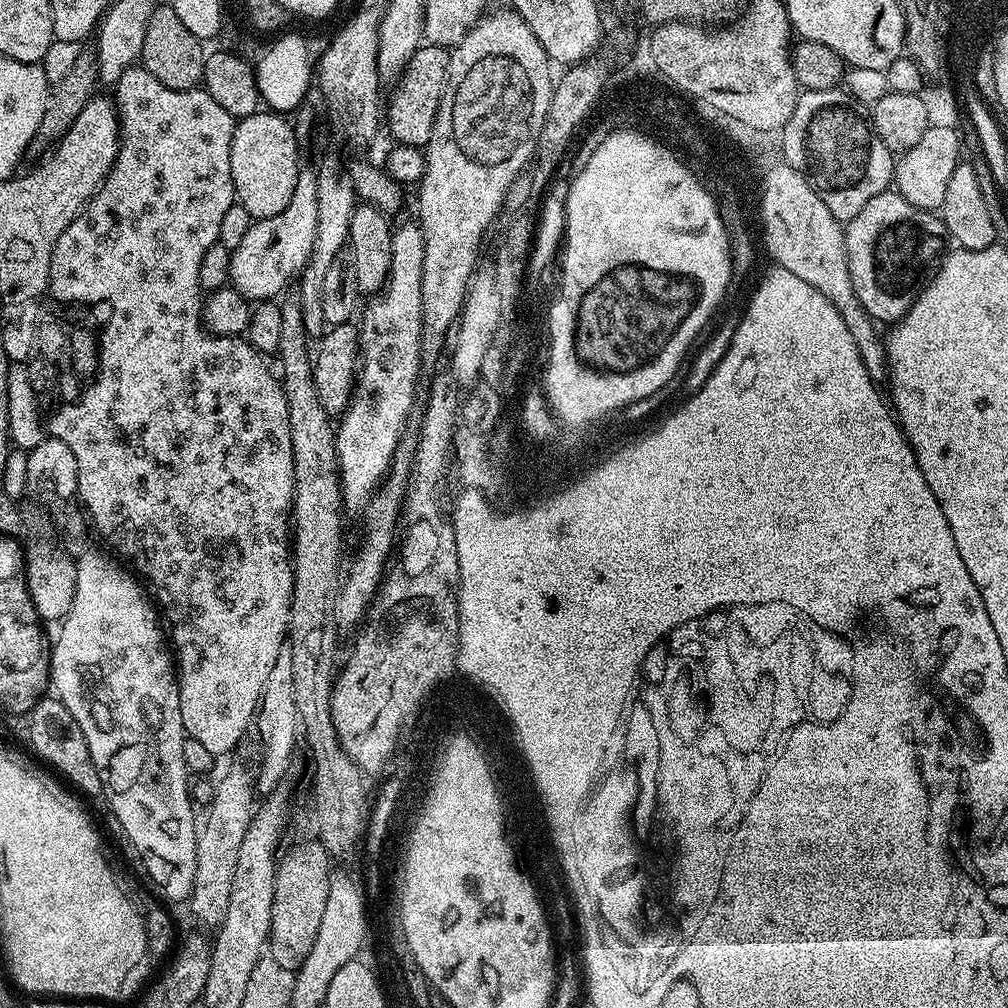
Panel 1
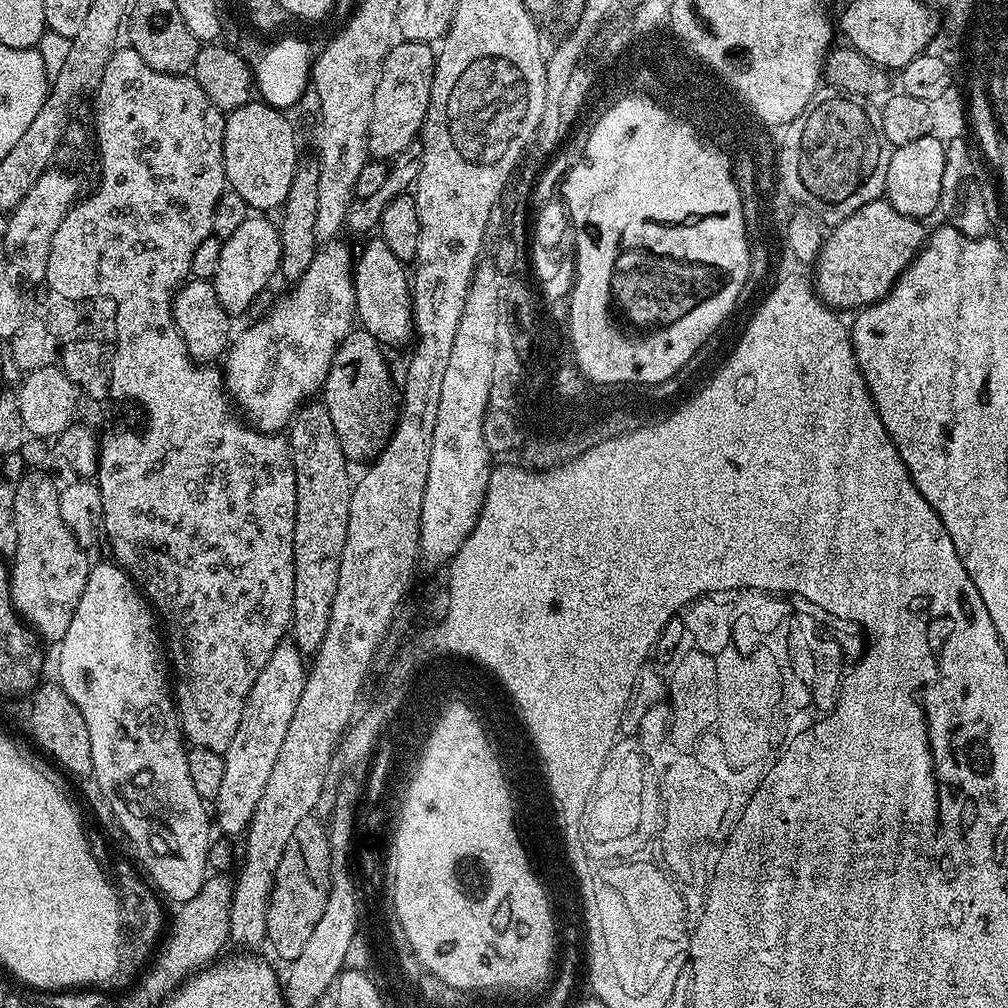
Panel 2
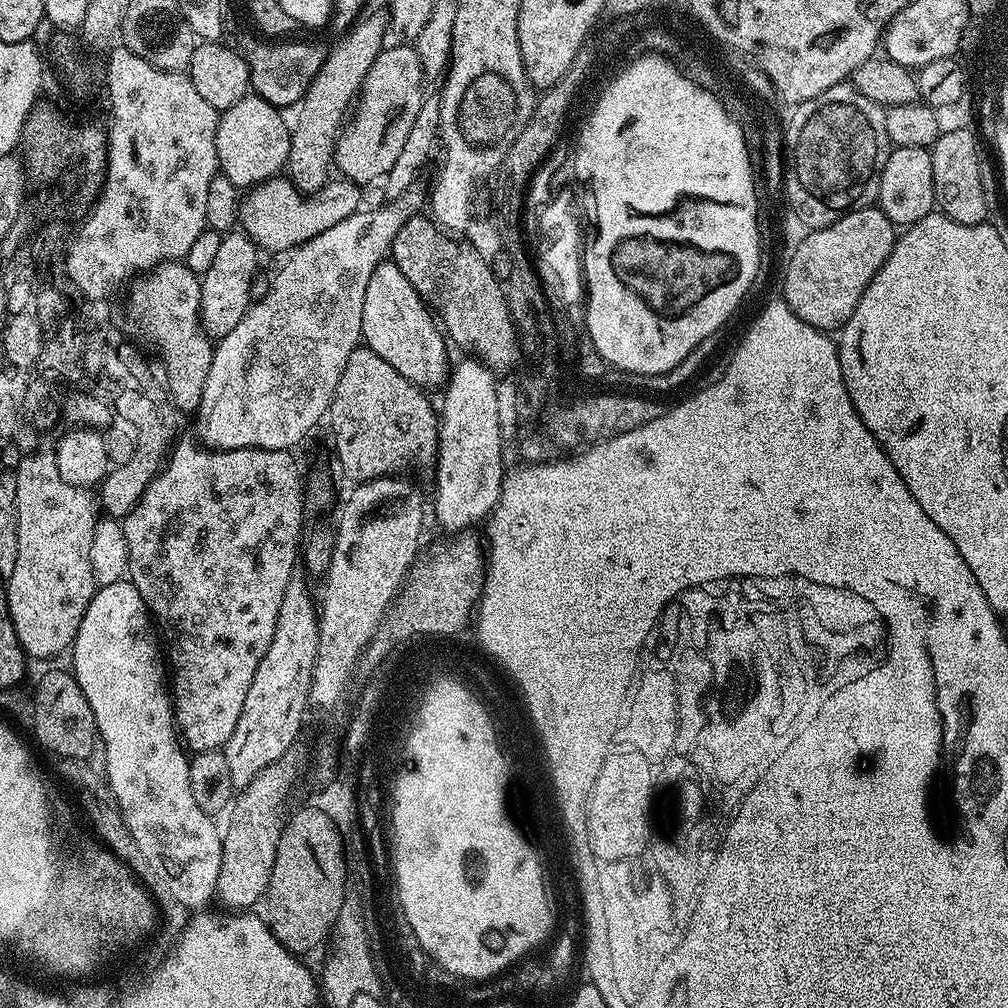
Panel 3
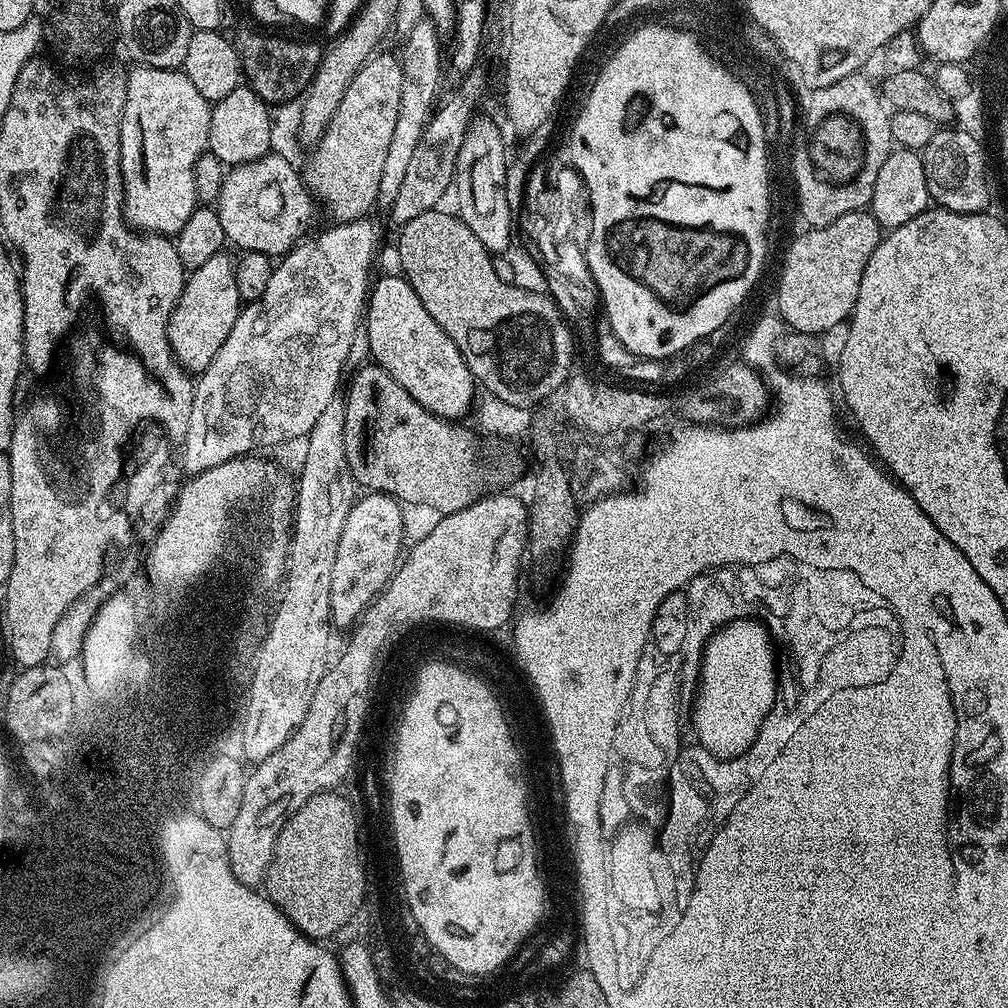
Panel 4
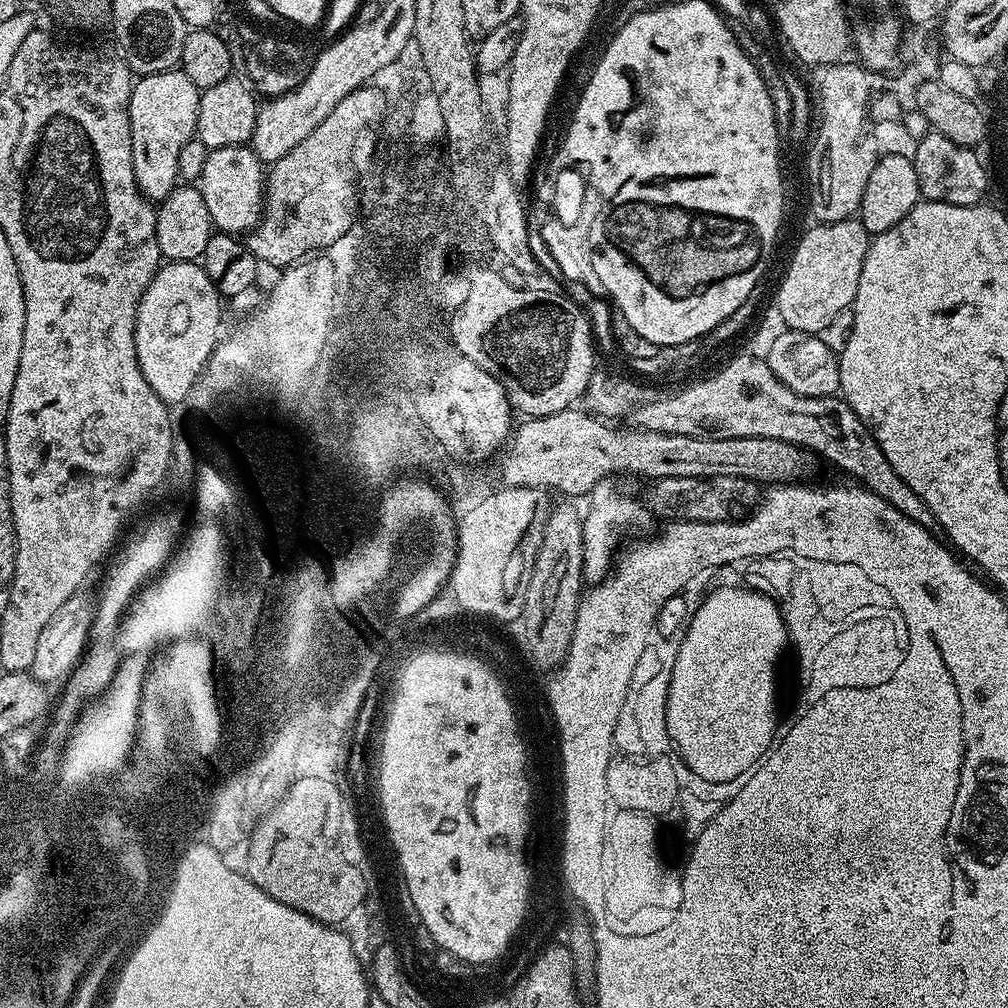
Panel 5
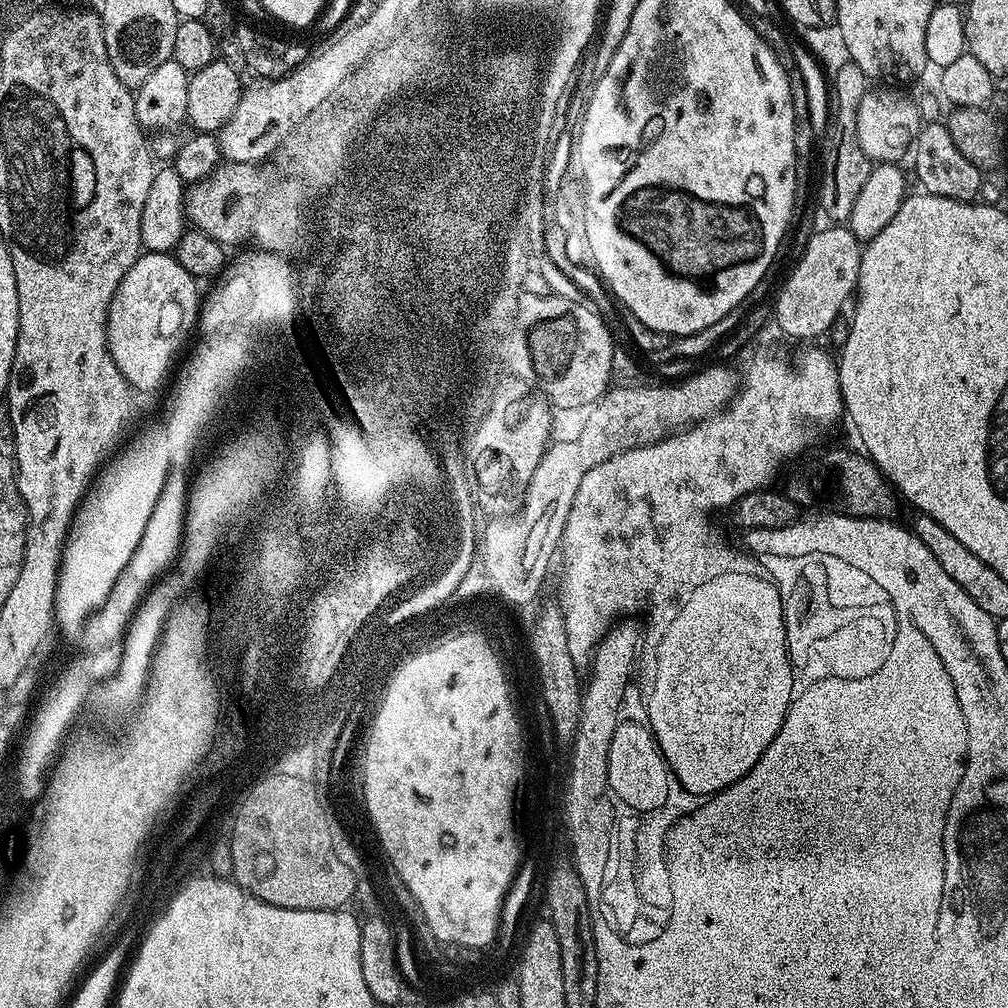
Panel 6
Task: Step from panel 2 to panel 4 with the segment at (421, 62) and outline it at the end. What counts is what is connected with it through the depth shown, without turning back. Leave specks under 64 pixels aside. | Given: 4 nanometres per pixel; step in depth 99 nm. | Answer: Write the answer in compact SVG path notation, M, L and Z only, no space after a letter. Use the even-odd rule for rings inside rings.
M377 54L354 74L350 86L346 86L346 94L334 110L334 118L330 118L330 126L326 134L311 149L312 161L302 168L304 185L309 189L319 207L333 216L336 224L349 224L352 220L362 220L369 215L373 207L377 207L380 199L380 183L382 182L382 165L386 163L386 150L390 150L390 138L394 138L394 126L398 122L398 106L402 90L402 70L400 61L394 55Z

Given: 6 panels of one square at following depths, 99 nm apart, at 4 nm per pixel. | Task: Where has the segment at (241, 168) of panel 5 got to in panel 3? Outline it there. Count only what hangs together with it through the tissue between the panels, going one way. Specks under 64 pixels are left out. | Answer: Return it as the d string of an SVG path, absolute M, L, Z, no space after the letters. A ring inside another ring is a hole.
M279 176L279 177L272 177L268 180L264 180L262 183L257 184L252 189L249 189L241 199L241 202L239 203L239 225L241 228L241 231L245 232L248 237L252 240L252 243L256 245L261 251L268 251L268 252L290 252L294 249L300 247L301 244L304 244L306 241L308 241L310 238L316 237L318 234L322 233L323 230L328 230L332 226L336 226L338 222L344 221L346 218L350 217L355 213L356 211L359 211L359 208L361 207L361 200L362 200L362 194L359 190L361 188L355 181L352 181L347 178L334 178L328 181L328 183L324 184L323 187L321 187L318 191L307 193L304 195L303 193L300 193L296 187L292 184L292 181L289 180L287 177Z

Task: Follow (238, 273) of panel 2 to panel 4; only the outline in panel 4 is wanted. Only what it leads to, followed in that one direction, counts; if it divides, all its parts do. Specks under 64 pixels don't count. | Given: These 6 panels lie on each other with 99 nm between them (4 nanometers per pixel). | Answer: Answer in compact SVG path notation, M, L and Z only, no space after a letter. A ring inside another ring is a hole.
M227 251L214 254L203 266L191 269L184 289L168 319L168 344L181 369L201 374L214 361L242 309L236 281L237 265Z

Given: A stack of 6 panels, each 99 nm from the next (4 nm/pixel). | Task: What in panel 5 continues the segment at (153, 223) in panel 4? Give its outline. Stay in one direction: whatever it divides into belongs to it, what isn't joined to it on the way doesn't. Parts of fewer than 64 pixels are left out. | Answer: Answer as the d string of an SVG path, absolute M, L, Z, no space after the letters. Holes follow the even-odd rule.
M179 70L140 76L133 83L128 113L134 178L141 192L153 202L166 199L177 187L180 176L179 152L195 137L200 93L201 89L196 88L194 82L190 82L190 78Z

